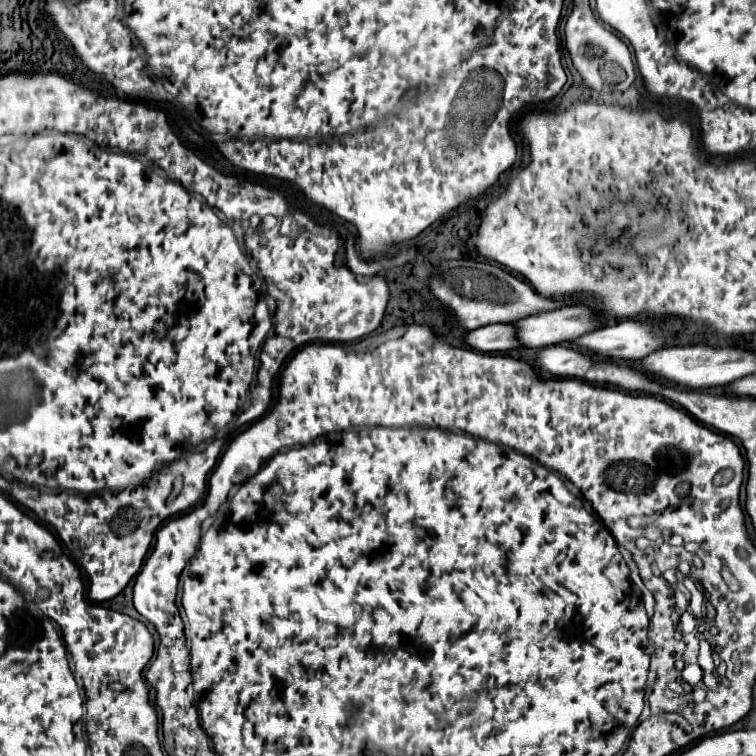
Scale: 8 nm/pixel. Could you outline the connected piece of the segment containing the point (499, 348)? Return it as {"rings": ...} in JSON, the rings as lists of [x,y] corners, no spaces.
{"rings":[[[487,325],[475,331],[469,331],[467,343],[477,351],[487,353],[505,353],[511,349],[519,349],[519,341],[515,341],[515,327],[513,325]]]}

